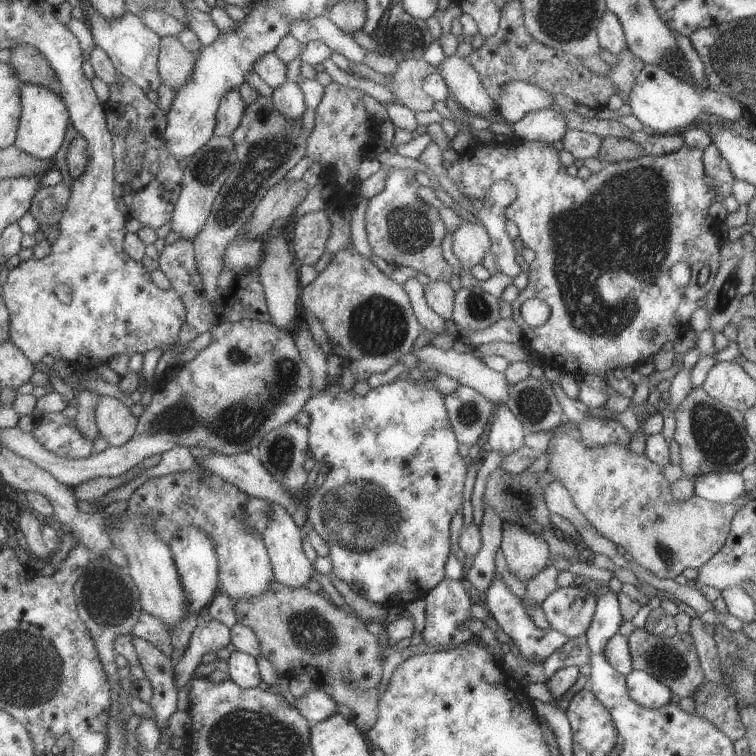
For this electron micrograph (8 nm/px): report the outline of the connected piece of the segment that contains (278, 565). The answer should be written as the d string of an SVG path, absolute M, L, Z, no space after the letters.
M273 504L271 512L271 524L262 532L262 536L268 546L271 562L275 571L275 580L286 584L291 588L303 588L311 576L313 576L313 562L307 558L303 550L303 542L306 540L301 532L301 527L293 520L292 514L283 508L281 504Z

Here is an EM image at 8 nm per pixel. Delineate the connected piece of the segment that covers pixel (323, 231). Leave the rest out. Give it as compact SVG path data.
M315 210L298 219L294 228L294 252L300 264L317 264L331 238L331 220L326 210Z

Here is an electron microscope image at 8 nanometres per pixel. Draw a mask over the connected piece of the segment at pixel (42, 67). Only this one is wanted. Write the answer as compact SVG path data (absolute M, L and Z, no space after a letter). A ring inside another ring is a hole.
M27 43L13 47L11 50L10 62L15 68L17 76L21 78L21 82L25 84L36 84L45 86L49 90L53 90L60 97L63 96L63 86L59 76L51 62L47 60L47 56Z

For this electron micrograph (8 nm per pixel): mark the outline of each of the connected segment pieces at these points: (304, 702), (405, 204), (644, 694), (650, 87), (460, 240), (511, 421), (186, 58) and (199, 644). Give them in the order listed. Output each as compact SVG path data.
M319 688L307 692L303 698L295 698L295 707L307 717L311 727L337 713L337 705L330 694Z
M389 167L382 191L369 199L365 212L367 239L374 254L395 266L409 266L430 280L449 283L449 264L441 256L441 238L445 226L435 207L426 204L418 195L420 184L411 169Z
M633 669L624 677L627 696L635 704L639 704L643 708L656 709L669 703L672 692L661 682L657 682L653 676Z
M644 64L635 78L634 86L628 92L630 114L635 116L642 126L651 128L657 134L681 132L685 126L695 124L695 118L705 112L717 115L725 120L737 121L743 112L741 104L725 94L713 92L708 87L699 90L697 87L679 80L661 66Z
M464 221L457 230L451 232L452 252L457 258L460 268L468 270L481 263L485 253L490 250L487 230L480 222Z
M501 404L495 407L489 423L491 426L487 434L487 444L491 450L499 452L502 457L524 445L525 432L507 405Z
M178 36L163 37L160 54L160 72L165 86L181 89L195 72L199 55L185 48Z
M212 619L206 624L201 623L192 635L186 654L174 664L177 688L185 686L205 657L214 655L231 643L232 628L217 619Z

